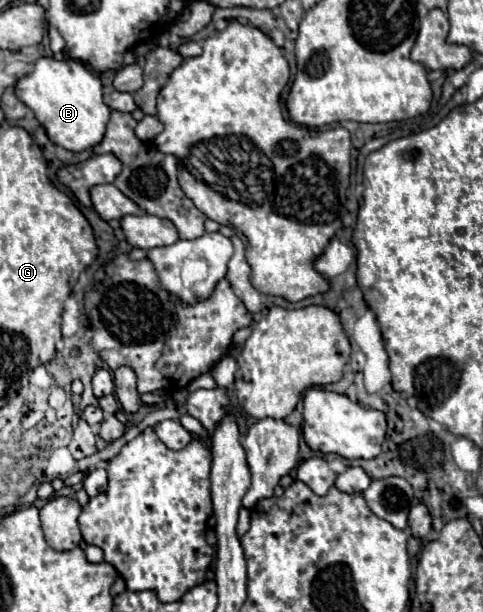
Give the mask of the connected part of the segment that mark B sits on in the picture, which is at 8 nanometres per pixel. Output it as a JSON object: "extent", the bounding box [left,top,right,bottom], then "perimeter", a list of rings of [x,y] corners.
{"extent":[16,57,110,153],"perimeter":[[[42,57],[36,61],[36,67],[30,75],[18,79],[16,95],[26,107],[34,111],[52,143],[78,153],[92,149],[102,141],[106,123],[110,119],[110,109],[102,99],[100,77],[88,73],[82,63]]]}

